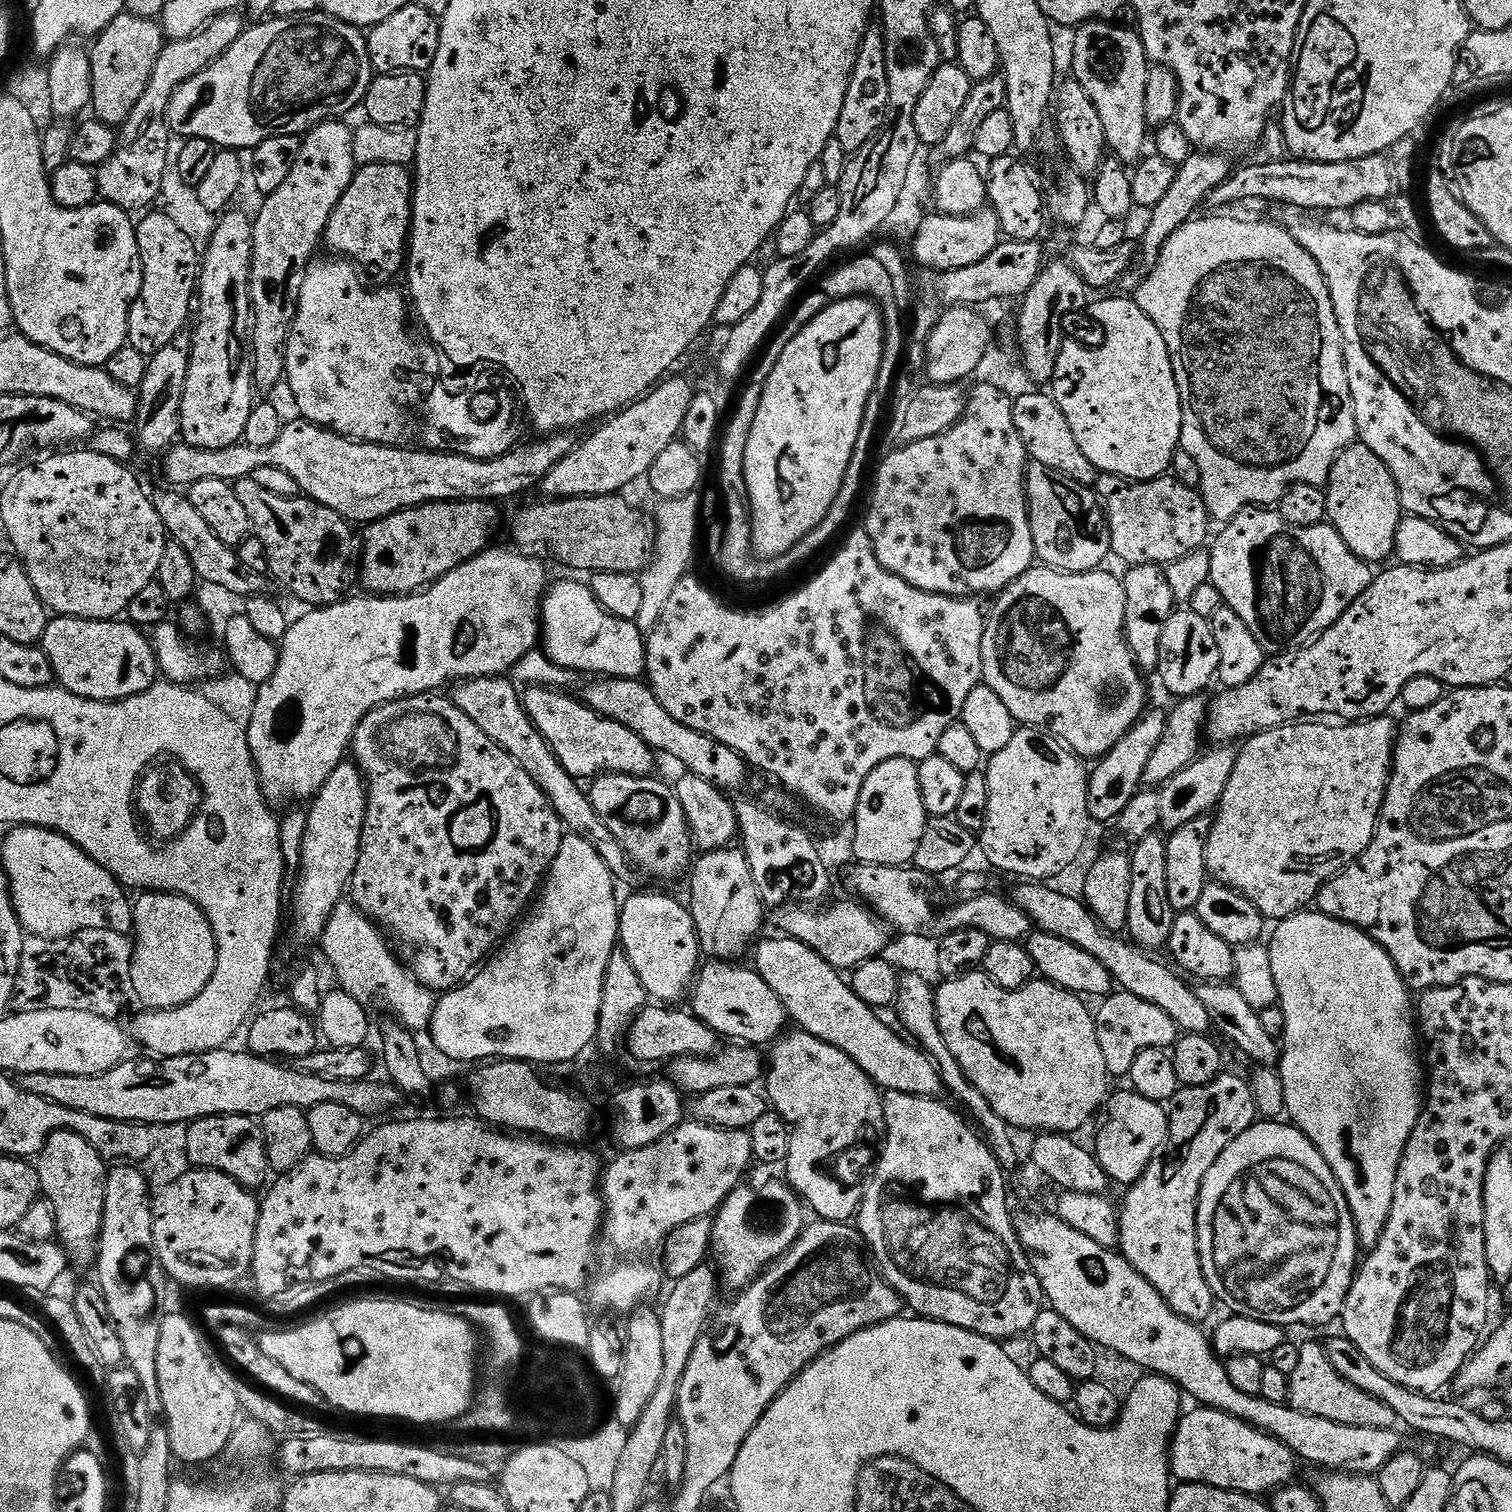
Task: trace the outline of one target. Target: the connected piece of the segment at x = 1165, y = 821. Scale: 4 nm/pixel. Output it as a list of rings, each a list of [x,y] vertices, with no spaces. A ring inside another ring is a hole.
[[[1216,746],[1213,749],[1213,752],[1205,751],[1199,755],[1192,764],[1159,789],[1160,828],[1165,833],[1170,834],[1186,826],[1186,822],[1194,822],[1194,818],[1199,816],[1208,816],[1219,805],[1226,790],[1226,782],[1230,782],[1230,774],[1234,774],[1238,752],[1232,746]]]

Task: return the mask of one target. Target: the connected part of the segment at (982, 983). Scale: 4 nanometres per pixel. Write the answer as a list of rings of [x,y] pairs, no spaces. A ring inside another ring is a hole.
[[[983,970],[968,972],[965,976],[959,978],[948,978],[943,983],[944,985],[941,988],[935,989],[936,1013],[938,1014],[938,1026],[942,1030],[942,1038],[946,1042],[946,1046],[950,1046],[950,1054],[954,1054],[954,1058],[958,1058],[958,1066],[962,1066],[966,1078],[970,1078],[970,1082],[974,1086],[978,1086],[982,1098],[986,1098],[986,1102],[990,1102],[990,1106],[994,1110],[994,1114],[998,1114],[998,1118],[1004,1118],[1016,1130],[1029,1128],[1032,1134],[1047,1134],[1050,1132],[1076,1134],[1076,1131],[1096,1111],[1099,1113],[1105,1107],[1110,1096],[1110,1087],[1108,1088],[1110,1077],[1106,1070],[1106,1061],[1102,1058],[1102,1046],[1098,1046],[1096,1017],[1093,1009],[1091,1007],[1088,1009],[1084,1005],[1087,1003],[1077,993],[1067,992],[1064,988],[1059,988],[1056,984],[1052,984],[1043,978],[1033,978],[1026,986],[1011,992],[994,983]]]

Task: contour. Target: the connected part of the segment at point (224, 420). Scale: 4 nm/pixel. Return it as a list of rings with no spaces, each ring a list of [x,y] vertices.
[[[229,210],[217,219],[216,229],[212,232],[211,243],[202,252],[202,267],[199,269],[198,276],[198,316],[200,321],[196,324],[196,333],[190,336],[190,370],[186,378],[186,390],[182,394],[182,414],[180,415],[180,436],[183,443],[189,444],[192,448],[202,450],[222,450],[226,446],[234,446],[241,443],[246,430],[246,422],[250,419],[254,407],[254,401],[258,393],[254,382],[254,366],[252,365],[252,299],[248,289],[248,279],[252,269],[252,220],[244,212]]]

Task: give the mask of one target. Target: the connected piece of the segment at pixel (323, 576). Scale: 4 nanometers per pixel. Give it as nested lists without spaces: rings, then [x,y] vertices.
[[[251,478],[235,481],[234,487],[243,508],[246,509],[246,515],[250,517],[252,535],[259,538],[262,546],[266,546],[268,572],[277,581],[280,579],[302,603],[308,604],[304,606],[338,604],[345,599],[346,594],[351,593],[348,591],[351,590],[352,583],[357,583],[358,580],[358,536],[351,532],[353,529],[349,521],[313,500],[274,494],[266,490],[266,486],[258,486],[258,482]]]

